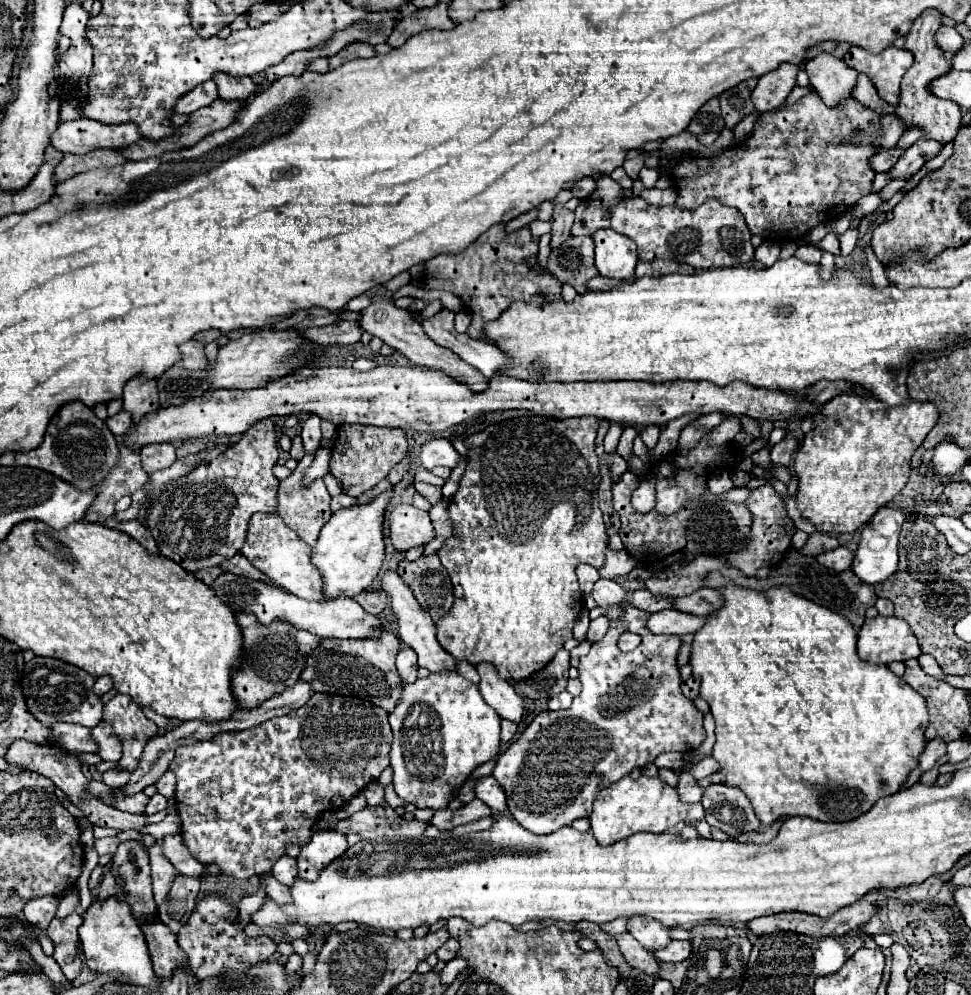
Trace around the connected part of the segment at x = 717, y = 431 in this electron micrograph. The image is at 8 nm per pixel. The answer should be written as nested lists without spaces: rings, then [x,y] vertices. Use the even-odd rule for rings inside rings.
[[[730,416],[726,420],[722,420],[720,426],[716,426],[710,432],[710,440],[714,440],[714,444],[724,444],[724,442],[732,442],[734,436],[742,430],[740,418],[738,416]]]

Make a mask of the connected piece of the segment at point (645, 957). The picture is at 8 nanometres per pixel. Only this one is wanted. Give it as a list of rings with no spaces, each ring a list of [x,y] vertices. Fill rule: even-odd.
[[[630,934],[628,936],[616,936],[618,940],[618,946],[626,958],[626,962],[634,968],[638,968],[640,972],[652,976],[652,978],[658,978],[658,972],[660,972],[660,962],[656,960],[656,956],[646,950],[642,944],[638,944],[638,940],[634,940]]]

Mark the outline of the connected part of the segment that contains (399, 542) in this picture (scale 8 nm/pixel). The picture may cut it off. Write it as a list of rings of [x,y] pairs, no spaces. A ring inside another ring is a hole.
[[[398,504],[390,512],[390,542],[396,550],[410,550],[412,546],[424,546],[434,538],[434,528],[428,512],[414,508],[412,504]]]

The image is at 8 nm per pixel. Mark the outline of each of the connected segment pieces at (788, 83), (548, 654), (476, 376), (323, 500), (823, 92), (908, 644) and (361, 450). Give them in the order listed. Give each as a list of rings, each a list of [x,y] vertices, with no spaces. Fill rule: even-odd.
[[[780,64],[776,70],[764,74],[758,80],[758,86],[752,92],[752,100],[760,114],[776,110],[786,102],[788,94],[796,86],[798,70],[800,68],[796,64]]]
[[[520,416],[520,418],[492,424],[486,430],[476,432],[464,440],[464,444],[468,446],[468,456],[466,456],[468,466],[466,466],[464,478],[460,480],[458,492],[448,502],[448,514],[450,514],[454,536],[448,536],[446,544],[436,552],[440,562],[448,568],[448,574],[454,586],[454,604],[450,612],[436,622],[436,630],[438,630],[436,636],[442,648],[450,652],[454,658],[468,660],[470,664],[492,662],[504,680],[522,680],[534,674],[534,670],[540,670],[544,664],[548,664],[554,658],[554,654],[564,646],[564,642],[572,638],[572,624],[582,610],[582,596],[578,590],[578,580],[574,570],[580,562],[592,564],[596,568],[602,566],[604,550],[608,544],[606,526],[602,522],[602,512],[598,508],[598,486],[602,482],[602,474],[600,474],[600,458],[594,452],[596,430],[598,430],[598,418],[594,416],[570,418],[570,420]]]
[[[374,302],[366,310],[360,312],[358,324],[362,330],[370,332],[372,336],[378,336],[384,344],[400,350],[412,364],[416,366],[426,366],[426,368],[438,368],[444,370],[446,374],[452,374],[456,380],[464,380],[462,384],[470,384],[470,388],[482,388],[482,380],[486,380],[476,368],[470,368],[460,356],[454,356],[452,350],[438,346],[434,340],[430,340],[422,328],[420,322],[416,322],[408,310],[396,308],[392,302]]]
[[[306,454],[296,470],[292,472],[292,476],[288,476],[286,480],[280,480],[280,488],[278,488],[278,516],[284,520],[284,524],[288,528],[292,528],[308,546],[314,546],[316,544],[316,538],[318,538],[318,532],[320,528],[330,520],[332,512],[330,512],[330,494],[326,490],[326,484],[322,478],[310,482],[310,484],[304,484],[304,470],[312,464],[314,460],[314,454]]]
[[[820,52],[818,56],[804,62],[810,86],[820,94],[820,98],[834,106],[838,100],[852,94],[858,72],[848,68],[848,64],[830,52]]]
[[[896,616],[866,618],[864,626],[858,632],[858,656],[866,662],[872,662],[872,664],[888,664],[892,660],[906,662],[908,658],[918,658],[920,654],[922,650],[920,650],[918,638],[914,636],[908,622],[902,618],[896,618]]]
[[[342,424],[332,448],[330,472],[340,480],[348,496],[358,496],[374,488],[406,456],[406,434],[400,428],[374,428],[364,424]]]

